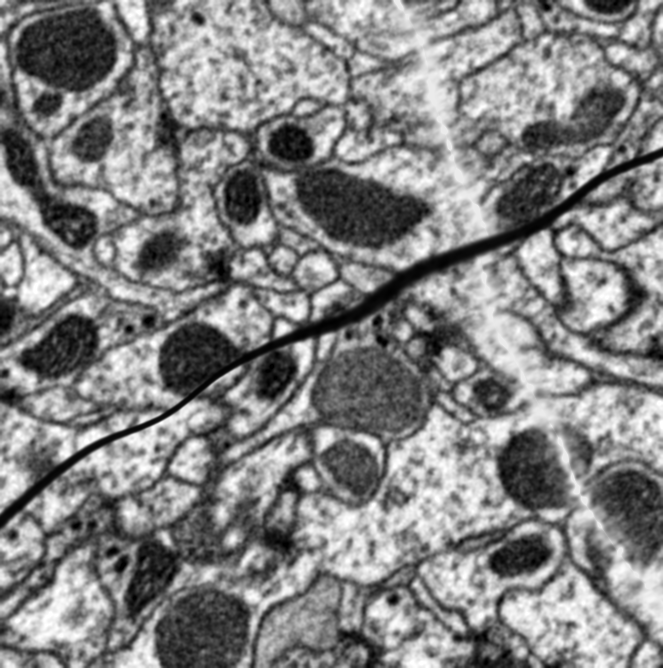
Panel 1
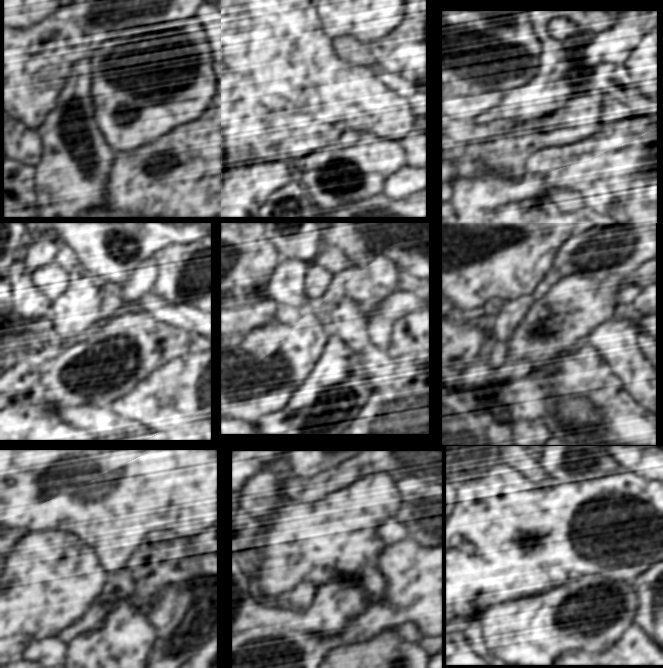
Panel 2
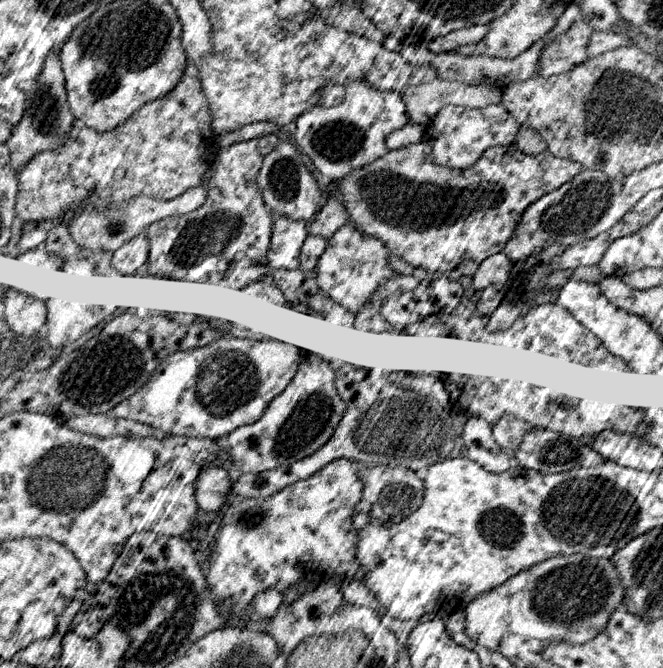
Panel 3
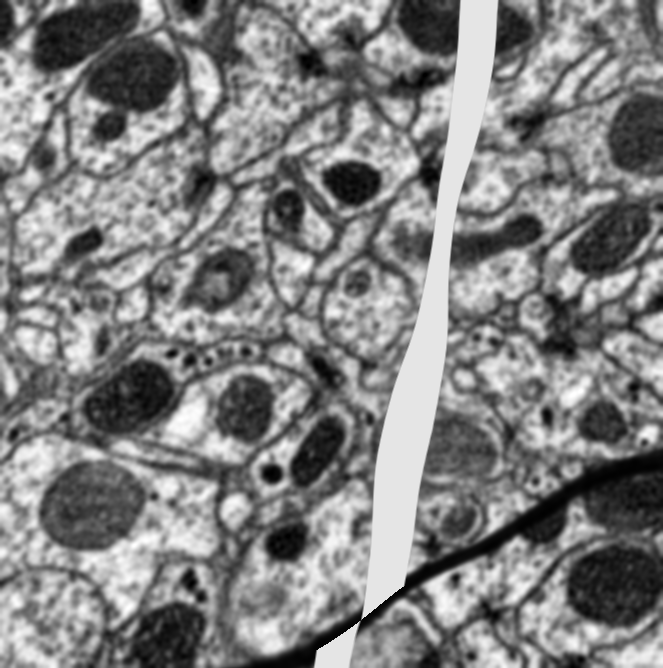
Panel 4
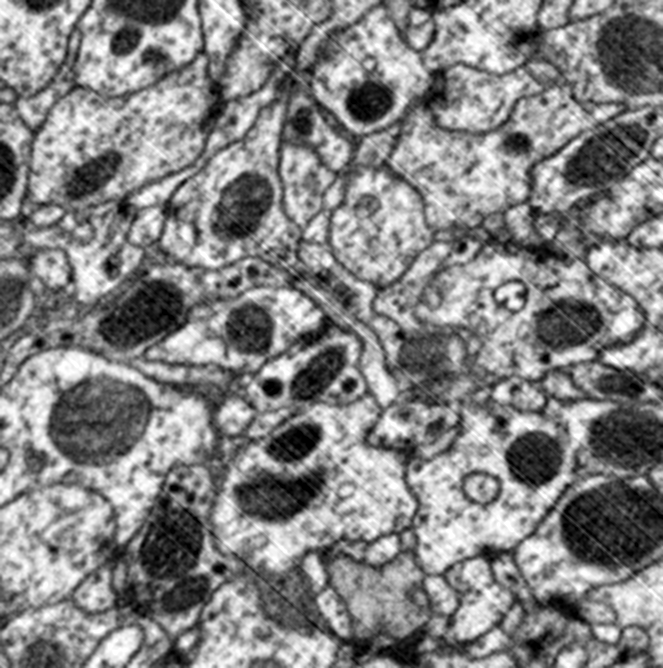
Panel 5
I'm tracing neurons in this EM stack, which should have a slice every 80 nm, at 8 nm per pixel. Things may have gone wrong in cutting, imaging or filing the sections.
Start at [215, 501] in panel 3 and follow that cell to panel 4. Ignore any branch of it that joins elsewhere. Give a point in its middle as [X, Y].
[237, 509]

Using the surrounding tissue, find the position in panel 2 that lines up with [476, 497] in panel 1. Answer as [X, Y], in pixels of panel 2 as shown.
[542, 553]

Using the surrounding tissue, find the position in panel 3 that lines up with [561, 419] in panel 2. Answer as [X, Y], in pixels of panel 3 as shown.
[536, 405]

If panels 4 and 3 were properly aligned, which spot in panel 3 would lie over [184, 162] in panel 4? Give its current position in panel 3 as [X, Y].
[182, 121]

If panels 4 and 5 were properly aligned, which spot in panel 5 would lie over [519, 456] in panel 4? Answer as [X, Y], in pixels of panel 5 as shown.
[493, 360]

